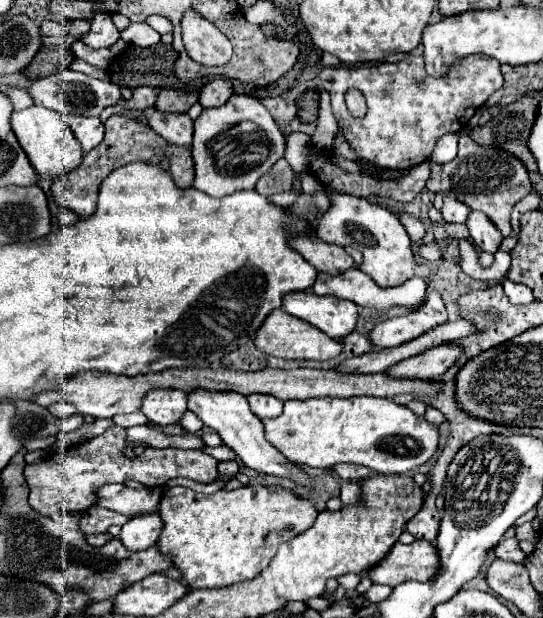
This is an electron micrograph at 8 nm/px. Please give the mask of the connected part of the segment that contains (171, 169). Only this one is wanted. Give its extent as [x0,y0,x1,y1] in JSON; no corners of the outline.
[54,116,194,218]

